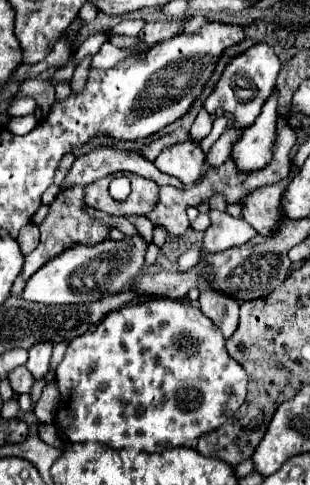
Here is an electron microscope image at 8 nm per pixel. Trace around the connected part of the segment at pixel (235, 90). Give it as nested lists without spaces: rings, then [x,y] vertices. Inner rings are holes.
[[[256,44],[248,48],[244,54],[234,58],[230,66],[224,70],[220,82],[216,84],[214,92],[206,100],[204,108],[208,114],[216,116],[218,110],[222,110],[226,116],[232,116],[232,122],[236,128],[252,126],[258,118],[262,106],[266,100],[276,92],[276,76],[280,72],[280,60],[276,58],[274,50],[268,44]]]

